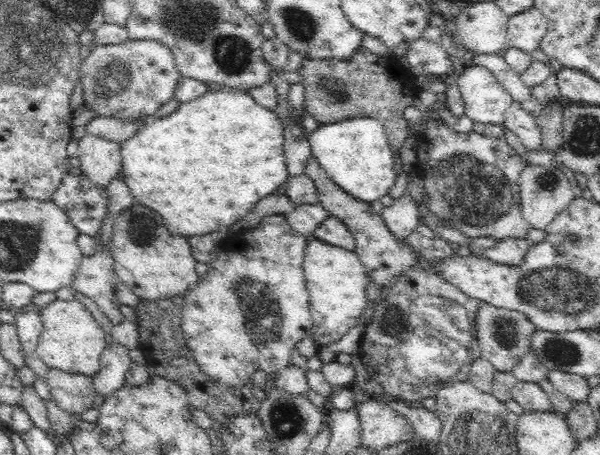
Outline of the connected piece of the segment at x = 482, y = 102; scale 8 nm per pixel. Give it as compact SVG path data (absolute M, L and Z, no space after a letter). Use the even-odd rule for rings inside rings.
M465 66L456 81L465 105L465 114L474 123L503 124L513 97L488 69Z

